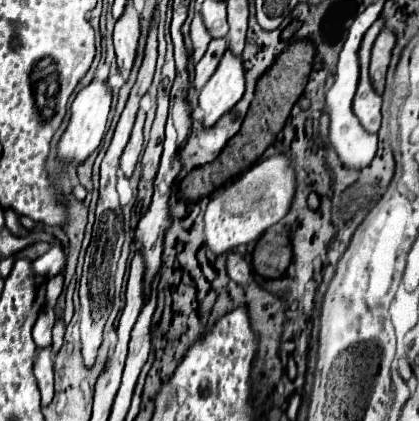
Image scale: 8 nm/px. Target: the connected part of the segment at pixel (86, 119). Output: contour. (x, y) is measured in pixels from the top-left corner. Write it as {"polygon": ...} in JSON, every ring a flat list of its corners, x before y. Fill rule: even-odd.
{"polygon":[[93,78,89,86,81,88,79,94,75,96,73,104,71,104,71,120,69,126,59,142,59,158,61,162,71,162,73,166,77,166,79,162,83,162,101,142,103,134,105,134,105,126,107,126,107,114,111,108,111,86,107,80,99,80]]}

